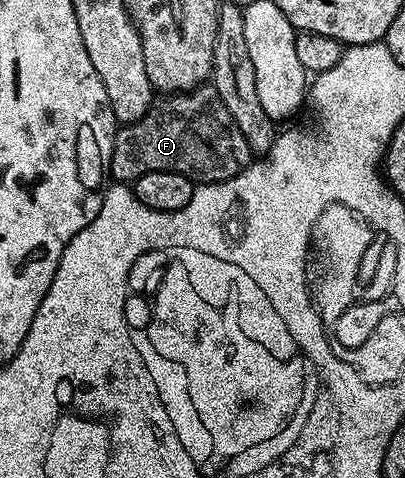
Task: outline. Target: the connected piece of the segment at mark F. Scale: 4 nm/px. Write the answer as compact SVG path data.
M213 85L193 91L170 93L159 98L140 117L140 121L119 126L114 132L108 175L127 185L144 177L144 173L180 173L198 183L219 183L231 179L244 166L242 134L224 109L224 101Z

